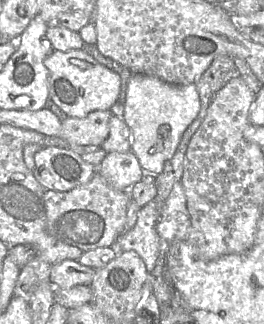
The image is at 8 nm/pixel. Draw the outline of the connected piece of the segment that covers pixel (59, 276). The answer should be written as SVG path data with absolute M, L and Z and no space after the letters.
M64 260L51 267L50 282L56 289L69 289L78 285L91 285L96 270L77 260Z

